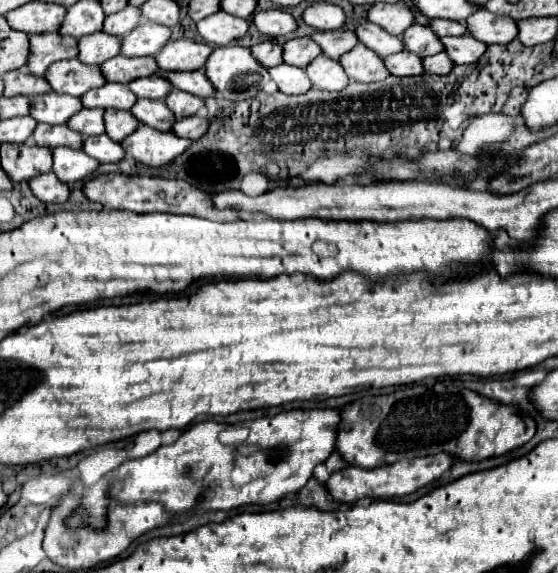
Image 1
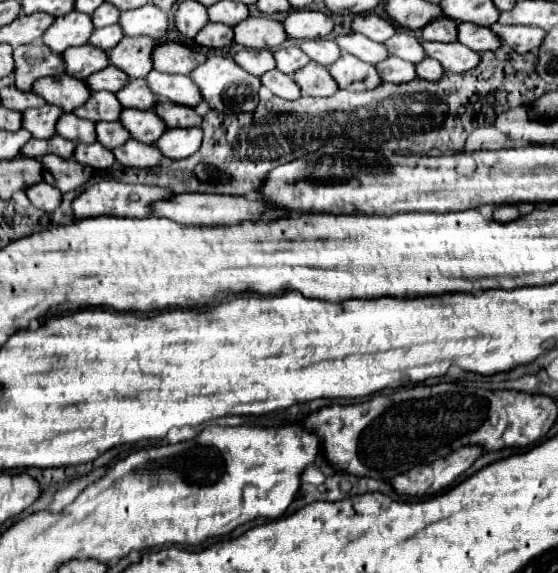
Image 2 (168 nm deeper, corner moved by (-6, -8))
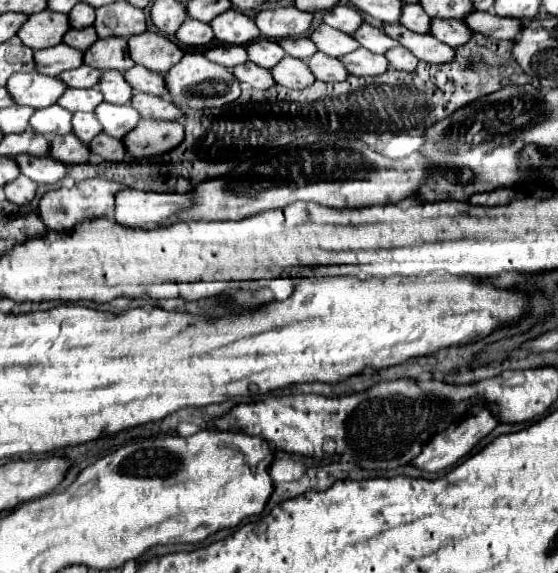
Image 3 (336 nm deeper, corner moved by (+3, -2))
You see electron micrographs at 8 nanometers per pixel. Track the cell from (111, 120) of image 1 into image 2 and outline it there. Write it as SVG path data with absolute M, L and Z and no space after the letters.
M120 122L96 124L96 132L98 132L98 142L110 150L114 150L114 148L122 146L126 140L130 140L130 134L126 132L126 128Z

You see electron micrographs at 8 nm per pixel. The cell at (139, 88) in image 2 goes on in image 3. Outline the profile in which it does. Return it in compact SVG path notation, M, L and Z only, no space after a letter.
M105 70L99 78L97 88L101 90L105 102L111 102L111 104L127 104L129 98L133 96L131 86L125 82L119 70Z

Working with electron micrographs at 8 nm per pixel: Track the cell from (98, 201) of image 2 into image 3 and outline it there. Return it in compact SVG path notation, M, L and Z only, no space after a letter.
M97 176L91 180L83 180L79 184L75 184L71 190L67 188L59 188L59 190L51 190L47 192L37 206L37 216L39 220L55 232L63 232L63 228L71 228L77 222L83 220L95 220L95 218L111 218L113 214L113 194L117 190L123 190L125 184L119 180L111 180L107 176Z

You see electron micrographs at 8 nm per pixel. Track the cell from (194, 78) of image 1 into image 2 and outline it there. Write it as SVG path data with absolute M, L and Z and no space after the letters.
M152 70L146 76L146 82L156 96L168 98L170 102L186 104L186 106L192 106L192 108L202 102L200 90L190 80L190 76L172 76L172 74L162 74L162 72Z

